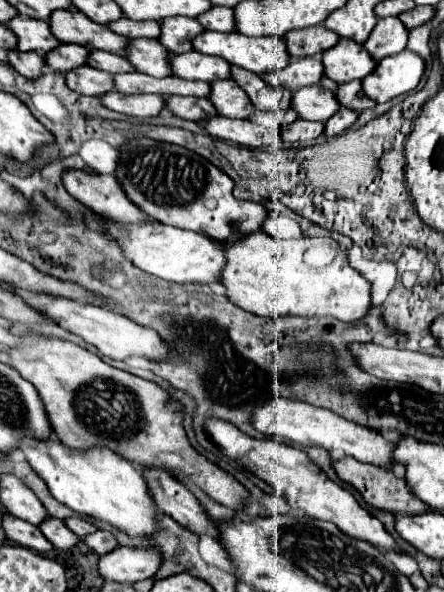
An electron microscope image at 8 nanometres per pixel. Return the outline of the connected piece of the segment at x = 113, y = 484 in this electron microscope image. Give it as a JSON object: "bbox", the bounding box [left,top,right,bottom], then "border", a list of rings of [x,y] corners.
{"bbox":[17,436,157,538],"border":[[[29,436],[21,438],[17,448],[25,454],[29,466],[41,480],[45,480],[49,492],[61,504],[83,516],[109,522],[133,538],[147,538],[153,530],[157,530],[157,520],[153,516],[155,502],[147,492],[143,474],[119,454],[97,446],[71,454],[69,448],[57,440],[37,440]]]}

